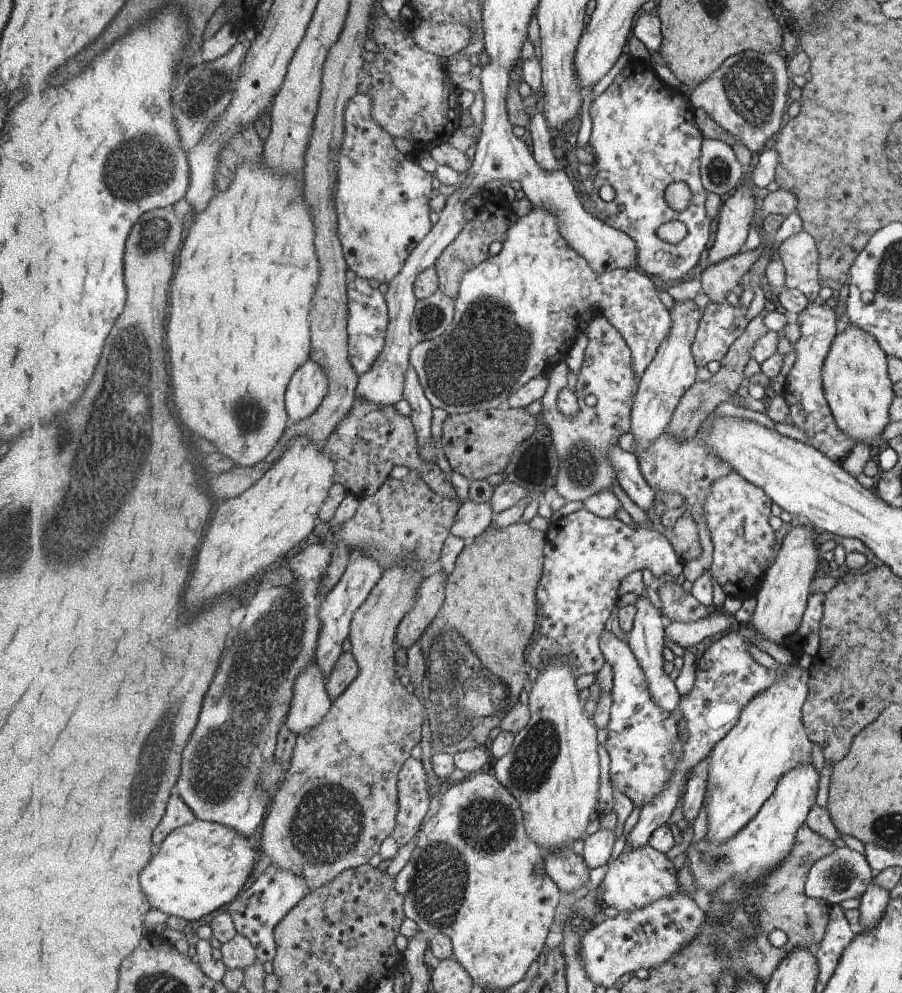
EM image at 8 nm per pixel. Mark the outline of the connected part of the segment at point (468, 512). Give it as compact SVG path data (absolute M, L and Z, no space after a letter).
M467 501L460 506L452 535L471 542L489 529L494 522L494 516L490 502L477 504Z

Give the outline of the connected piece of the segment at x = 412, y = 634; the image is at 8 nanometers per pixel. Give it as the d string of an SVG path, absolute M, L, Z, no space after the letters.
M440 570L423 580L413 610L403 618L396 635L396 646L408 650L422 639L437 614L441 612L446 600L448 574Z

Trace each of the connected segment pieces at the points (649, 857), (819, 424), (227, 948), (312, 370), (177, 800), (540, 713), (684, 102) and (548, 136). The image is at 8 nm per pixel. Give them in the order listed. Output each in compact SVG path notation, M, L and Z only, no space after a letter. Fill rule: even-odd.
M649 843L631 852L623 850L613 862L608 864L608 870L602 882L605 888L604 901L619 912L637 912L673 894L689 895L688 892L679 889L680 885L677 884L679 870L675 870L672 861L672 854L665 855L652 848Z
M818 300L810 302L809 306L798 315L797 320L802 335L794 344L797 361L786 380L787 388L783 395L790 409L786 421L805 432L808 436L808 445L821 450L835 463L843 463L857 440L847 436L839 428L830 403L827 402L824 388L824 366L837 337L837 316L833 309Z
M239 934L231 942L221 944L219 951L220 960L227 966L228 970L242 969L246 972L247 969L258 962L256 949L251 940L244 935Z
M309 358L294 375L286 393L289 421L300 422L314 414L330 392L327 370Z
M173 794L167 806L167 813L163 822L159 824L158 830L155 830L155 844L161 848L161 844L170 837L170 835L180 827L196 822L197 816L194 811L183 801L179 794Z
M555 656L539 671L529 693L531 721L516 734L511 752L494 765L494 776L519 798L527 833L542 852L563 850L575 840L585 840L589 824L599 816L599 730L581 700L577 678L563 656Z
M627 64L626 68L616 75L613 83L593 101L590 117L592 131L589 144L595 150L595 170L597 171L593 190L589 197L596 205L593 214L597 216L598 211L603 212L607 216L605 220L607 225L629 234L638 243L639 262L636 265L638 268L649 275L660 276L669 286L675 282L681 282L682 278L689 274L689 270L693 270L699 264L701 254L705 252L705 248L711 240L711 218L705 210L709 192L703 186L701 178L702 145L705 139L695 123L694 107L691 100L678 90L671 90L665 86L651 68L631 68ZM677 180L687 182L693 192L693 200L685 212L675 212L669 206L669 202L665 200L669 184L673 184ZM605 184L611 184L615 188L615 198L611 203L607 203L601 198L601 188ZM675 220L683 222L687 226L687 237L679 244L663 242L659 238L658 231L667 222Z
M535 111L530 117L528 130L533 140L535 161L547 172L555 172L562 168L564 162L555 158L553 146L557 142L554 140L554 135L548 124L543 112Z

